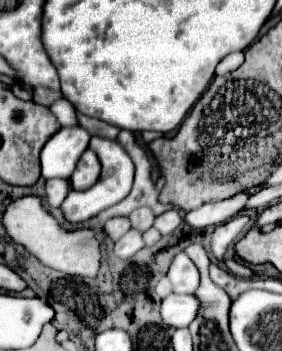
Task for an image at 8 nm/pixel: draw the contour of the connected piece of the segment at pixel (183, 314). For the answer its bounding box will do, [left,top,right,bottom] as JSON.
[160,294,200,328]

